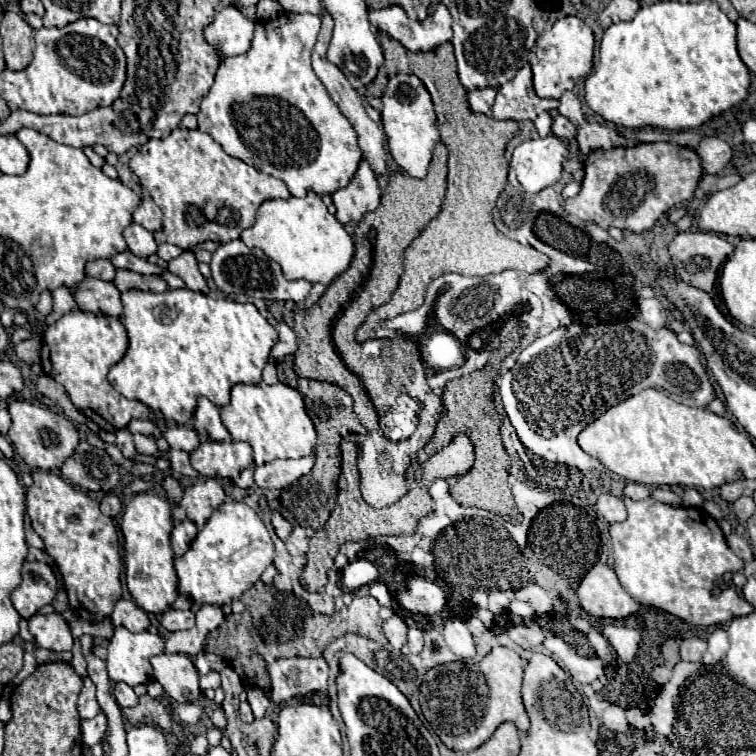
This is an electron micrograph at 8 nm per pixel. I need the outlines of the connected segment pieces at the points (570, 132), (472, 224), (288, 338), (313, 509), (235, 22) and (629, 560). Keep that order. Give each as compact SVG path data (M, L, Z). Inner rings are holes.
M557 116L555 120L553 120L553 134L557 136L557 138L575 138L575 134L577 134L577 130L575 130L575 126L565 118L565 116Z
M383 32L379 34L379 38L381 38L379 42L383 48L383 54L385 54L387 74L389 76L395 76L399 72L407 72L415 76L419 74L421 82L427 86L433 98L441 142L449 150L449 182L447 182L447 196L443 200L439 216L435 216L405 250L405 270L391 302L369 312L369 316L357 330L357 336L355 336L357 342L375 338L375 328L383 324L385 320L399 316L403 312L411 312L419 308L421 304L425 304L429 286L445 274L487 276L487 274L503 272L507 268L535 274L539 270L545 270L549 264L549 258L537 252L535 248L523 246L511 238L505 238L495 228L493 216L491 216L495 200L499 198L499 194L503 192L507 184L509 164L503 154L505 154L507 142L519 134L517 122L493 120L485 114L473 114L467 102L467 90L461 86L457 78L457 62L453 56L451 42L445 42L431 52L417 54L417 52L409 52L407 48L403 48L403 44L399 44L395 38Z
M279 322L279 324L275 326L275 330L277 330L277 334L279 334L279 340L277 340L277 344L273 346L273 350L271 350L271 356L269 356L271 362L279 362L279 360L283 360L285 356L295 354L295 350L297 350L297 336L295 336L293 330L289 330L287 324Z
M299 378L297 388L304 395L307 412L309 412L317 432L317 445L315 448L317 460L315 460L313 470L307 476L299 478L297 482L293 482L291 486L281 490L281 504L297 518L297 522L303 528L317 530L331 516L331 510L335 508L335 498L337 498L337 480L339 480L339 474L341 474L341 448L339 442L341 435L337 431L337 427L344 426L349 432L357 434L367 434L367 430L363 428L357 414L353 412L351 396L343 388L339 388L337 384Z
M227 6L215 14L213 22L203 30L203 38L215 46L221 58L239 56L251 48L253 22L235 6Z
M625 498L625 506L629 514L627 520L611 524L609 528L613 540L613 570L623 588L637 602L705 628L751 612L747 602L739 606L721 604L711 594L719 576L743 570L743 560L729 550L721 528L703 508L673 508L655 498L641 502Z

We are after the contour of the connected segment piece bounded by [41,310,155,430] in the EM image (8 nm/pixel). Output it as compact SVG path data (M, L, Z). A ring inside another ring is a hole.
M73 310L47 326L41 346L41 366L47 376L65 386L71 402L81 408L85 416L95 420L101 428L121 430L131 418L155 420L143 402L127 400L107 380L109 368L125 356L127 344L127 330L119 318Z

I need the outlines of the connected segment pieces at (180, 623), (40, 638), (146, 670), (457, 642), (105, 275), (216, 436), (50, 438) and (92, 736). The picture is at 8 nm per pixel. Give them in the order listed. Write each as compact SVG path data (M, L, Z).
M169 608L161 616L161 624L169 632L187 630L187 628L193 628L195 626L195 614L191 610L175 610L175 608Z
M35 614L29 620L29 632L41 648L57 652L73 648L73 634L69 624L59 614Z
M123 626L115 628L115 634L109 640L107 656L109 678L113 682L125 682L129 686L147 684L153 678L149 658L163 654L163 646L165 640L159 634L133 634Z
M457 618L447 620L447 622L445 622L443 636L445 636L447 646L449 646L457 656L461 656L461 660L471 660L471 658L475 658L473 636L471 636L471 632L467 630L467 626L465 626L461 620L457 620Z
M93 260L93 262L87 262L87 268L85 268L87 276L93 276L93 278L99 278L99 280L113 280L115 278L115 268L109 260Z
M199 398L193 426L201 440L229 440L231 434L219 420L219 408L207 398Z
M13 400L9 404L9 412L13 418L13 424L11 424L7 436L9 436L15 452L33 468L41 468L41 470L61 468L63 462L75 452L73 440L75 440L75 448L79 446L79 430L75 428L75 424L71 420L67 420L59 412L53 412L49 408L39 408L29 402L23 402L23 400Z
M99 712L99 714L97 714L95 718L91 718L91 720L81 722L81 734L83 734L85 746L89 746L89 748L95 746L95 744L103 738L105 728L107 728L107 718L105 718L103 712Z

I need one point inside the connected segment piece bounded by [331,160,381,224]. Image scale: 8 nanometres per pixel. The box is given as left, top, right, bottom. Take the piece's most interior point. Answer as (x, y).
(361, 195)

